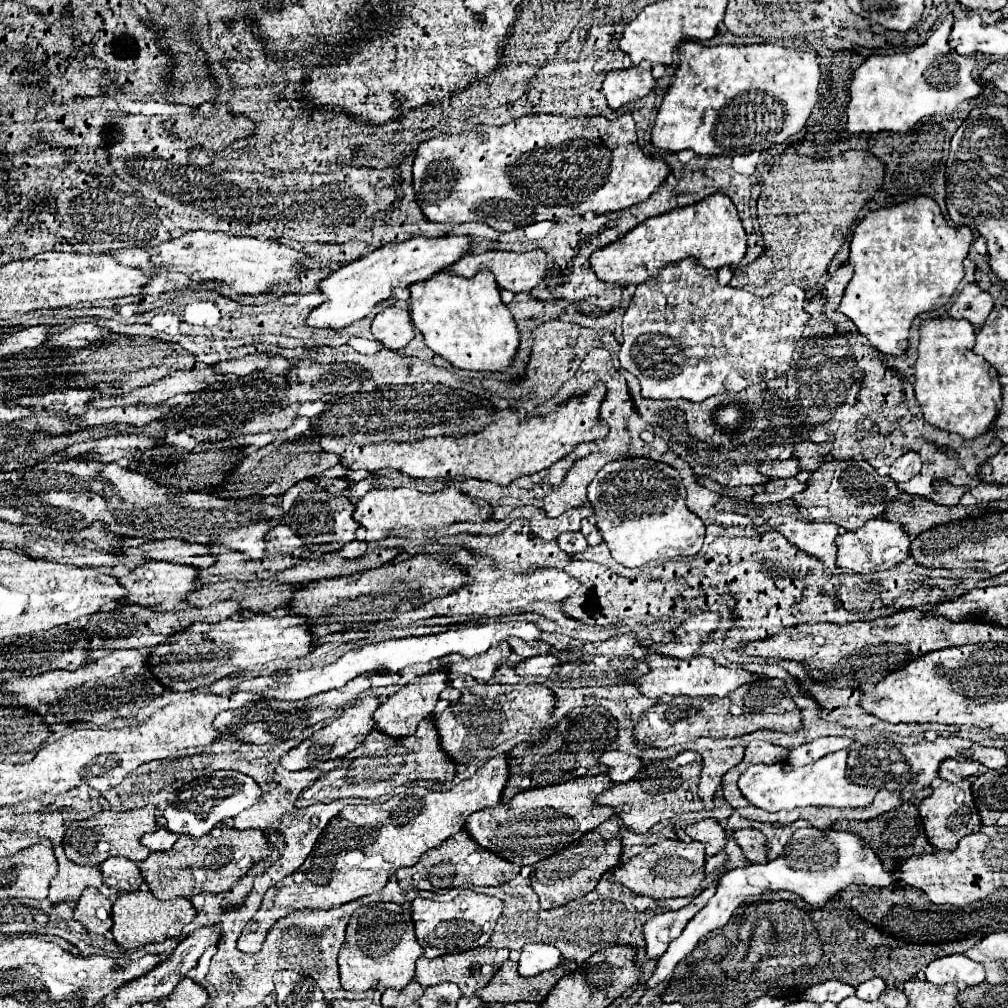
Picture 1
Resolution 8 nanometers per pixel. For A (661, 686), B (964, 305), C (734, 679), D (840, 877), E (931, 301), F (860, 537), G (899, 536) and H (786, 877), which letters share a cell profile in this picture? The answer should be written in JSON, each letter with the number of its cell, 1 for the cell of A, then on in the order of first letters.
{"A":1,"B":2,"C":1,"D":3,"E":4,"F":5,"G":5,"H":3}

